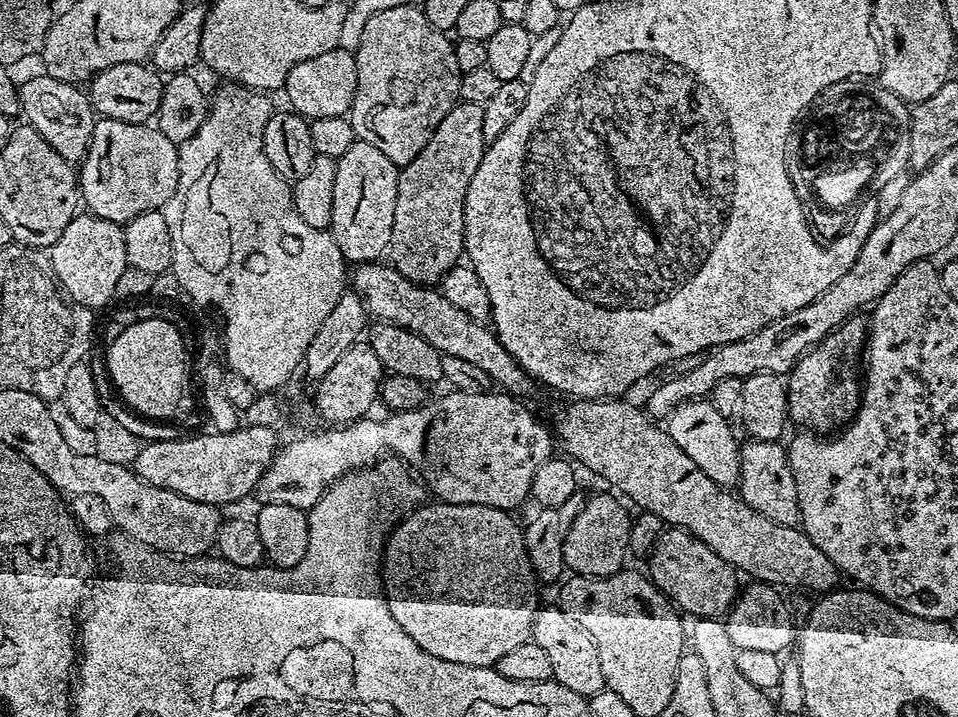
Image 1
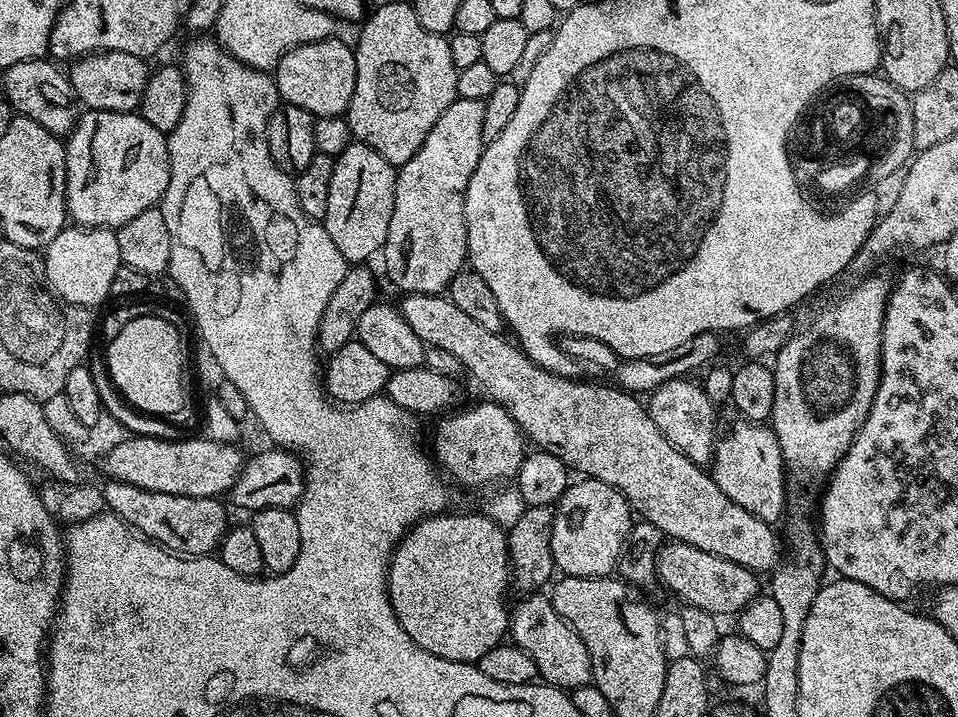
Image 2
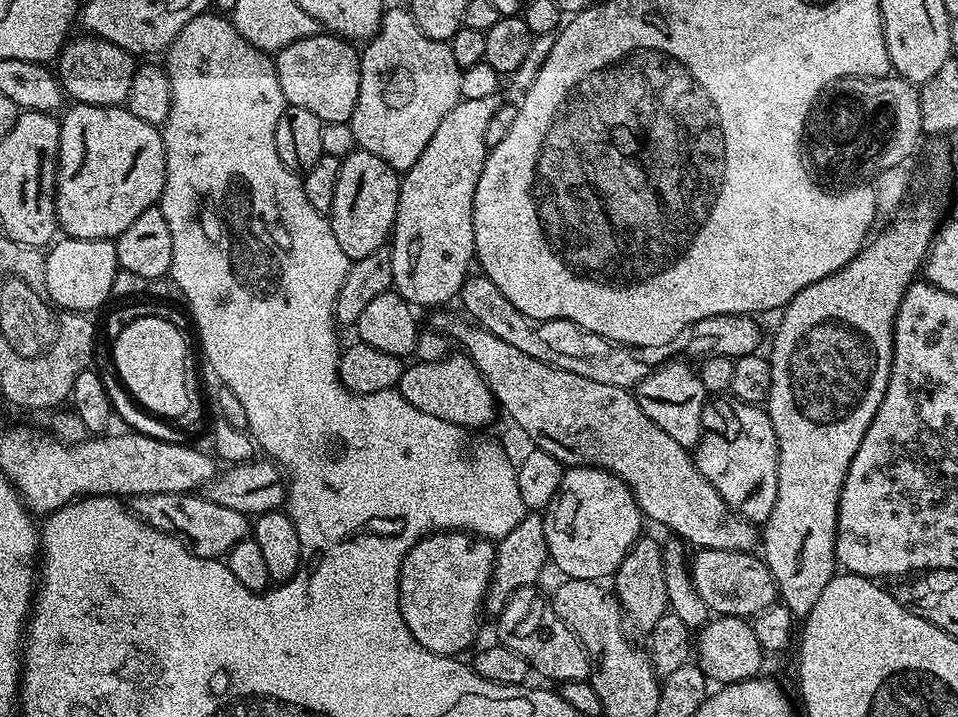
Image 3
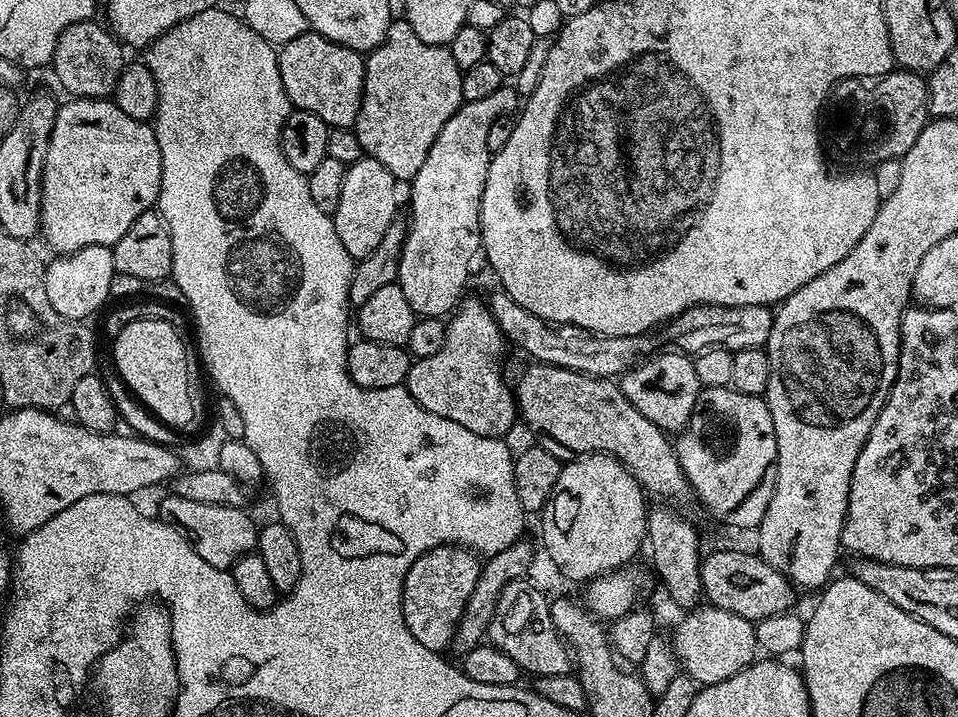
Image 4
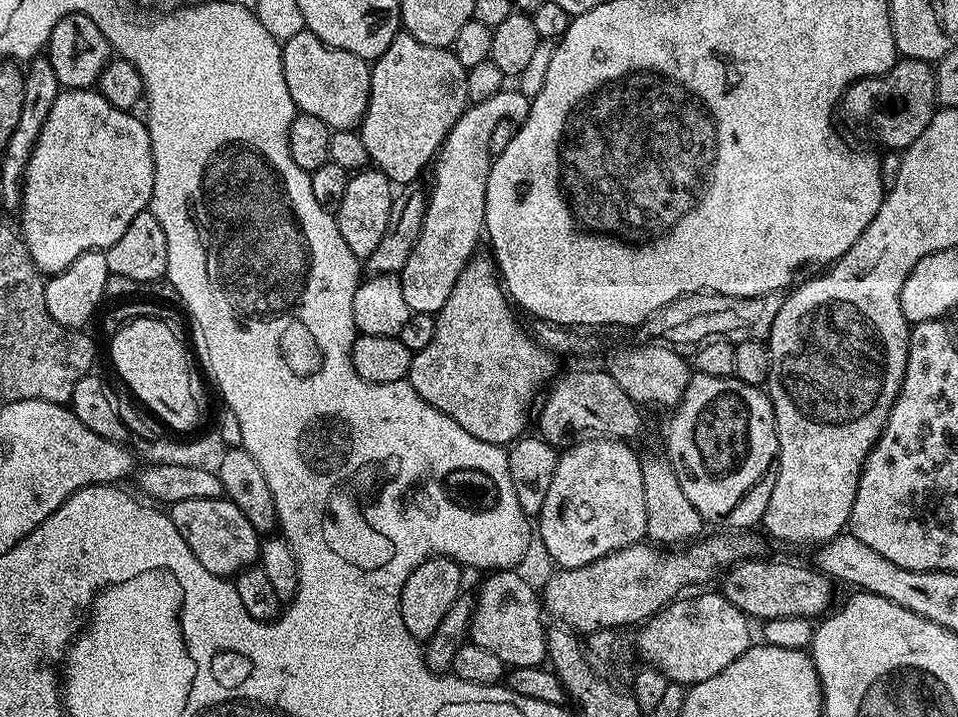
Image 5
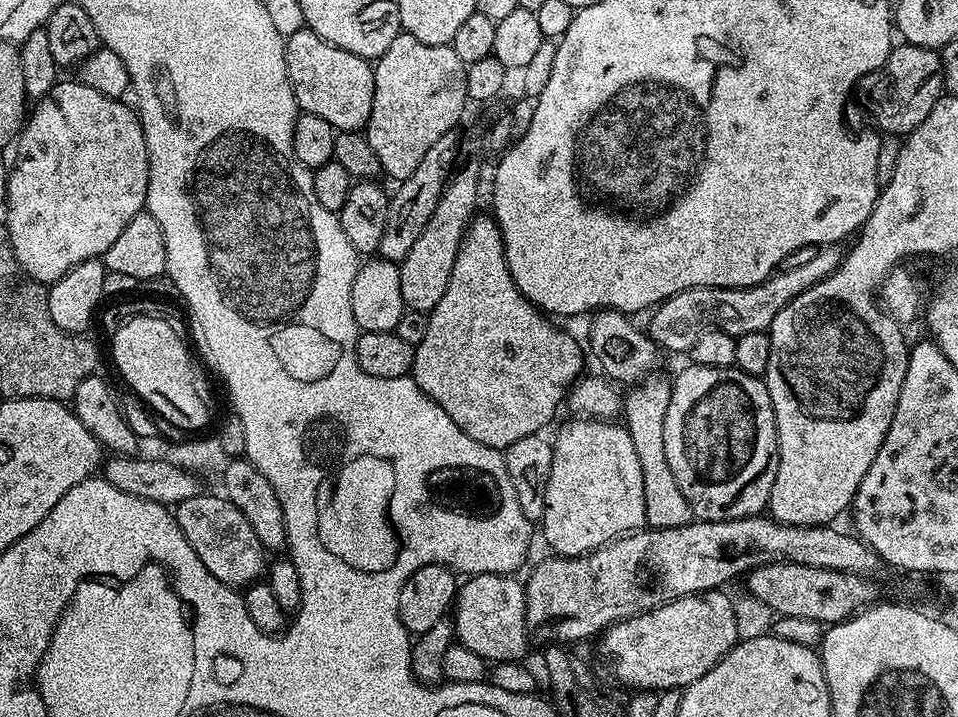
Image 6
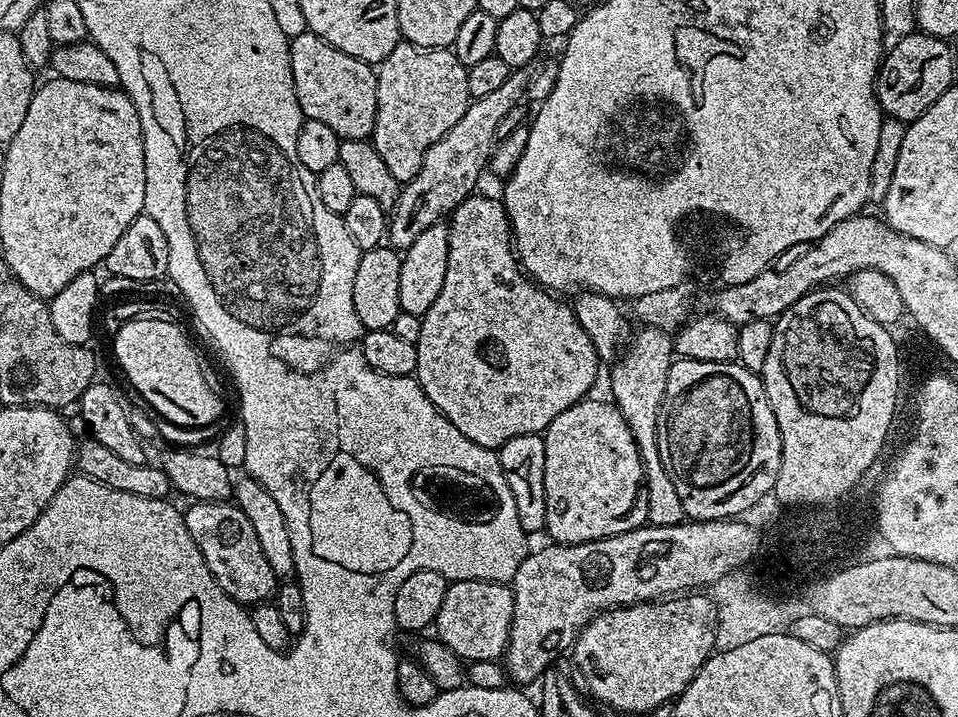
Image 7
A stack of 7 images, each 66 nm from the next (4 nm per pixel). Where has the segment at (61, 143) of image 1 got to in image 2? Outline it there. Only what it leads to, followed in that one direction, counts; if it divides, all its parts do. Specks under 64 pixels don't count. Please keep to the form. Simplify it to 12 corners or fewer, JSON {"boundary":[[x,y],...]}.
{"boundary":[[51,59],[3,69],[13,113],[67,137],[78,119],[72,83]]}

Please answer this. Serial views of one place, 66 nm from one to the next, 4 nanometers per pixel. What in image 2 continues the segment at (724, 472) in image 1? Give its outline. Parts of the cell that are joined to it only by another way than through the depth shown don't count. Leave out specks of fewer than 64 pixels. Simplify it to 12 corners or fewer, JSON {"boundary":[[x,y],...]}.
{"boundary":[[677,378],[647,397],[650,418],[690,462],[711,465],[716,412]]}

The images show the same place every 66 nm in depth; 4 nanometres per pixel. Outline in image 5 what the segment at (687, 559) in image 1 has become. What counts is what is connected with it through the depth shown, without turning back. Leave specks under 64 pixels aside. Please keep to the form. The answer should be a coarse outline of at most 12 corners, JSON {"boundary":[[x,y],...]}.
{"boundary":[[745,558],[722,595],[763,622],[829,611],[823,572]]}

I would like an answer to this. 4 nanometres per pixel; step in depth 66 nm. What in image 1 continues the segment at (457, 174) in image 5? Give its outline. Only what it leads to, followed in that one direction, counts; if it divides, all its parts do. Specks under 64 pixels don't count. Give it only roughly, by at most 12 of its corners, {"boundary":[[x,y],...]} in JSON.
{"boundary":[[458,102],[400,168],[387,263],[435,285],[465,255],[483,107]]}

